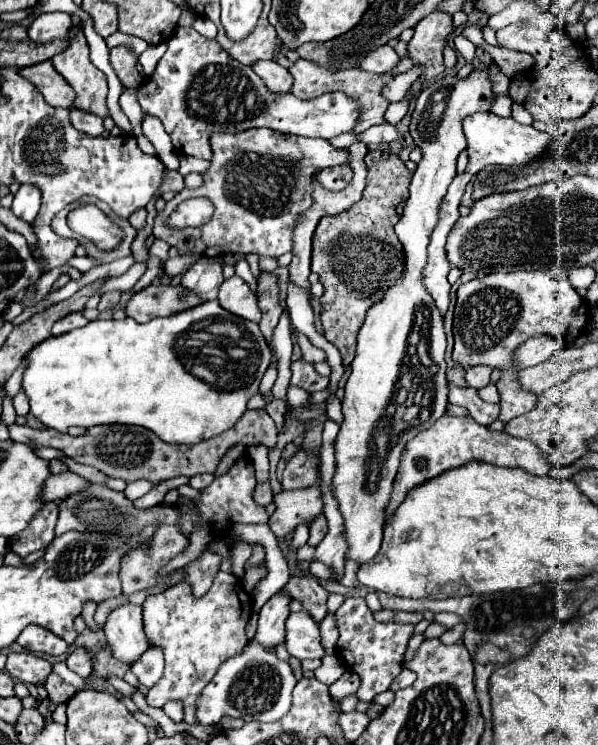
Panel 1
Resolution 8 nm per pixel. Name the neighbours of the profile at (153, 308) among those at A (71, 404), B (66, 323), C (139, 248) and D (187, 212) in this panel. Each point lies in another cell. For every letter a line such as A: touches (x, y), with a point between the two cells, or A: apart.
A: touches (163, 316)
B: apart
C: apart
D: apart

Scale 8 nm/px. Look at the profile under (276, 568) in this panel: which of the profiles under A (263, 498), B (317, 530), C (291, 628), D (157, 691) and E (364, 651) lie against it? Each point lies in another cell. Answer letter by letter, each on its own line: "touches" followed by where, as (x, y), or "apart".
A: apart
B: apart
C: apart
D: touches (252, 603)
E: apart

